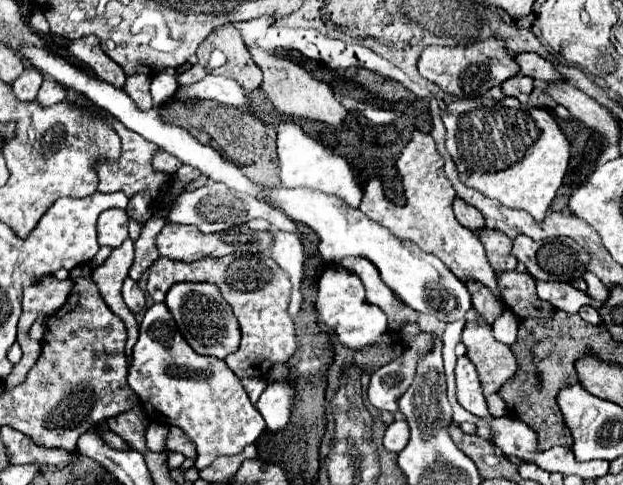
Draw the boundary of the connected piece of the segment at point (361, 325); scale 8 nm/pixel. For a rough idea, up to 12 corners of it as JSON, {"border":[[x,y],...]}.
{"border":[[343,267],[319,277],[315,309],[343,345],[363,349],[387,331]]}

